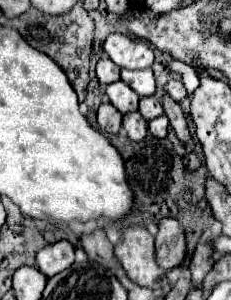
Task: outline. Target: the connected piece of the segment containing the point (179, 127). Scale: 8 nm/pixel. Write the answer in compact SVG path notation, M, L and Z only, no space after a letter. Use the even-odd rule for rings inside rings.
M165 95L165 99L163 99L163 109L165 109L165 115L169 117L169 123L171 123L173 131L177 133L179 141L185 143L185 145L191 145L193 139L191 139L191 133L189 133L189 127L187 127L187 121L185 121L185 113L183 113L181 105L175 103L171 97Z

